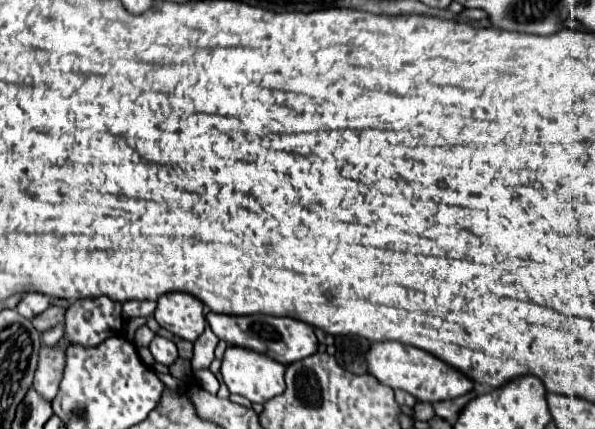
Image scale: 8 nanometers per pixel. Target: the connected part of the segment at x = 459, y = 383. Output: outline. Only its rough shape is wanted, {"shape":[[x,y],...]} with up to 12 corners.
{"shape":[[372,342],[368,374],[418,402],[452,400],[474,382],[426,350]]}

